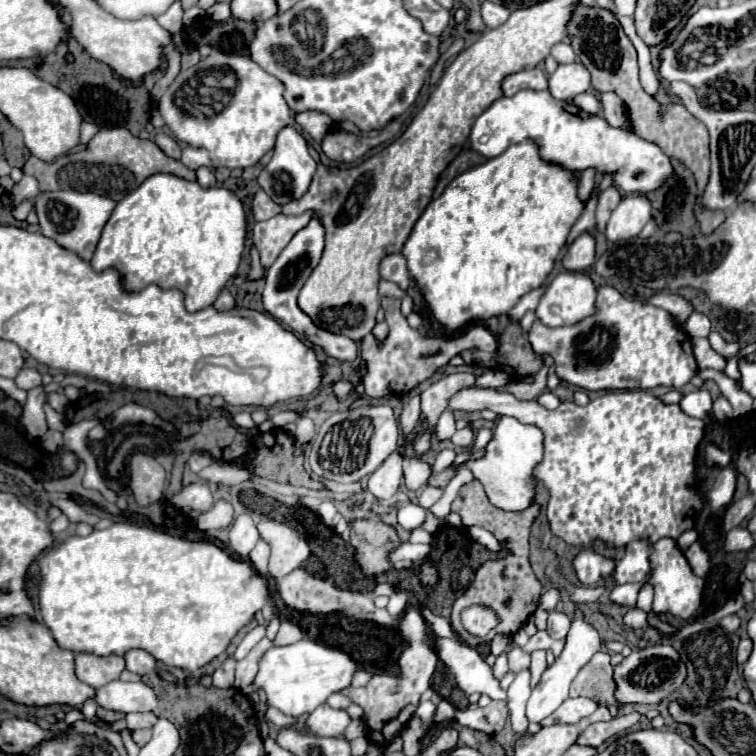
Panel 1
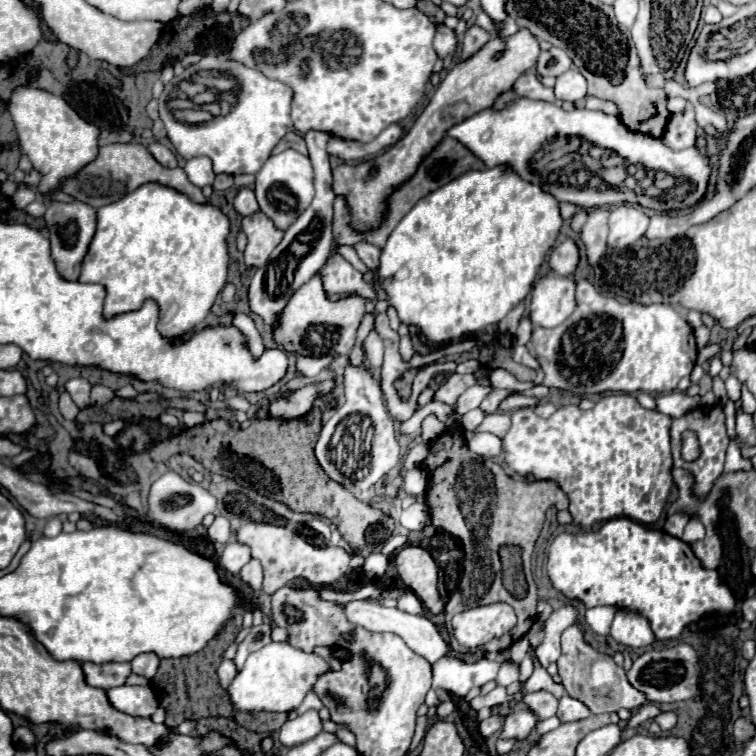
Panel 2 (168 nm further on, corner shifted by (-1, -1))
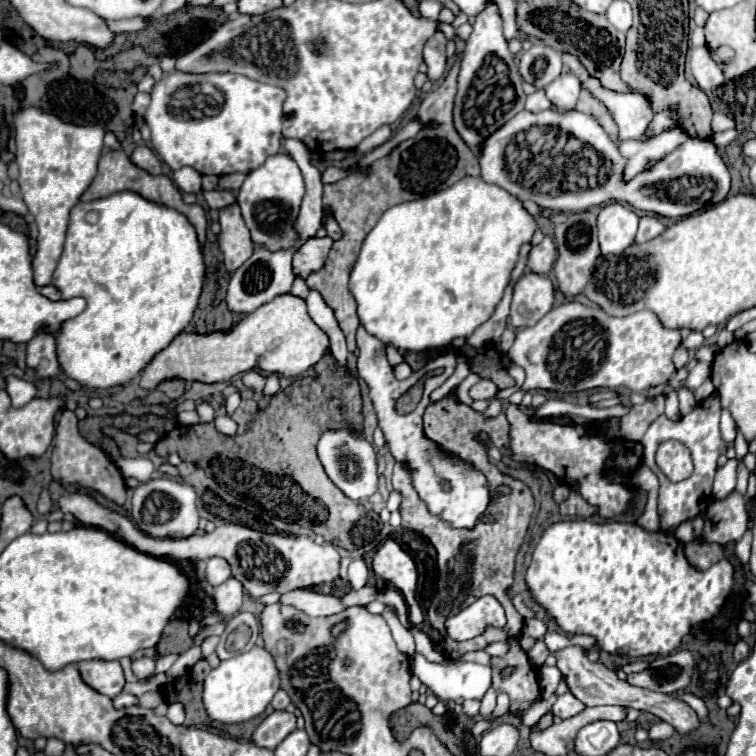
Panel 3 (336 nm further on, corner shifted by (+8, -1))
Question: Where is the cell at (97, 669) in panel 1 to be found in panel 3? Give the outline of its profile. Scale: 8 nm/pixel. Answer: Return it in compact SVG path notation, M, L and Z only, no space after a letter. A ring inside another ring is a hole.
M85 660L79 662L81 678L97 692L115 698L125 686L125 674L117 660Z

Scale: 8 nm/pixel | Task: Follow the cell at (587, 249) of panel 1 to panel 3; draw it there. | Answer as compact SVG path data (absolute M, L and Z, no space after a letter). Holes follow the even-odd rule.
M545 236L541 244L533 246L529 256L527 256L527 268L535 274L551 274L553 270L553 262L555 262L555 244L553 244L553 238L551 236Z

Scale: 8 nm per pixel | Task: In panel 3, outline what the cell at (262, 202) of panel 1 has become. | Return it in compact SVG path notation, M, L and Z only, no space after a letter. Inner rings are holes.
M211 190L211 192L203 192L203 198L207 202L209 208L215 208L215 210L221 210L225 206L231 206L235 202L233 194L227 192L227 190Z

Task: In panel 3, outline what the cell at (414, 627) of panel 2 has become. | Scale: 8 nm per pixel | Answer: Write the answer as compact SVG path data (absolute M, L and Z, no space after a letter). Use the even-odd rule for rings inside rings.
M293 590L281 596L281 604L289 604L309 616L329 616L343 610L343 604L337 596L317 594L313 590Z

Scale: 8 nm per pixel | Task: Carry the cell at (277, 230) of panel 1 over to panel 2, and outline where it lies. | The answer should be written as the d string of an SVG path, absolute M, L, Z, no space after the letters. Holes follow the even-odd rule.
M262 212L246 216L242 220L242 230L248 236L244 262L256 268L268 262L268 256L272 254L276 244L280 244L280 240L284 238L284 232L280 232L280 228L276 228L276 224L272 224L272 220L268 220L268 216L264 216Z

